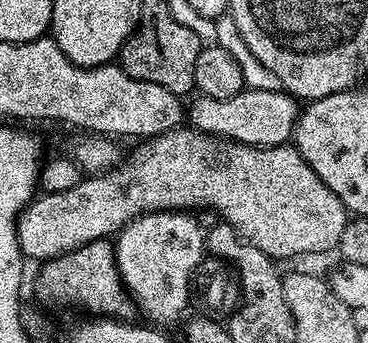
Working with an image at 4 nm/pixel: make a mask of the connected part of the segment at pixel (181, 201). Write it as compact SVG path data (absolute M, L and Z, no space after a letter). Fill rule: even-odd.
M186 125L173 131L165 131L163 135L155 135L154 138L139 142L137 145L139 147L127 159L125 156L118 166L111 167L110 170L103 173L94 173L89 177L83 177L76 185L72 185L72 189L68 189L68 193L52 193L51 195L42 193L27 203L25 209L22 210L22 214L18 217L18 244L23 256L27 260L38 259L37 261L47 261L58 258L62 254L74 251L78 247L86 246L89 242L94 242L96 239L105 239L110 235L109 231L111 233L117 232L125 227L126 224L131 223L132 220L153 211L189 212L191 209L199 208L210 208L213 210L225 222L231 223L242 234L243 239L247 239L252 245L256 245L256 249L260 249L265 255L269 255L275 261L294 259L297 255L318 255L321 251L331 250L333 252L337 248L340 237L344 233L348 222L348 212L336 197L336 193L332 193L332 189L328 189L328 185L324 185L324 181L320 181L320 177L316 177L312 165L308 165L308 161L304 161L304 157L298 152L297 147L293 145L253 147L252 145L231 142L228 139L219 139L216 135L203 135L202 132L195 131ZM216 145L222 151L226 151L230 147L230 156L227 159L221 159L218 155L209 155L206 152L206 147L214 147Z

